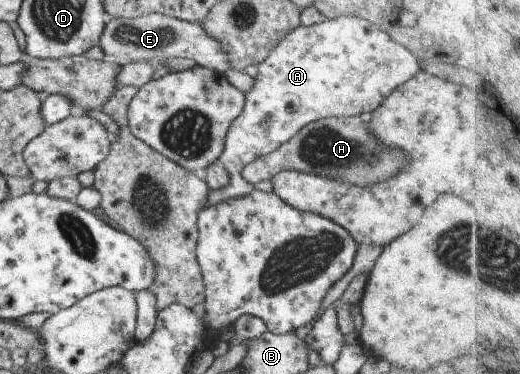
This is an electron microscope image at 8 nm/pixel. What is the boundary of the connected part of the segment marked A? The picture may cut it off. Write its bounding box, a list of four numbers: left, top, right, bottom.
[202,16,418,208]

